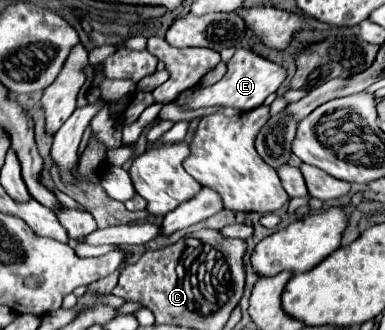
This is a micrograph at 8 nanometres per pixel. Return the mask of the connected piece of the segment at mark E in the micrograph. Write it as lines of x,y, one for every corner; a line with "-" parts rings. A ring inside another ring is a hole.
238,49
226,65
228,65
228,71
218,83
214,83
210,87
194,87
194,89
182,91
176,99
176,105
180,105
180,107
188,105
190,109
224,105
224,107
236,107
236,109
242,109
242,111
250,111
254,107
262,105
268,95
276,93
278,87
282,85
282,81
286,79
286,75
288,75
284,67
248,51
248,49

